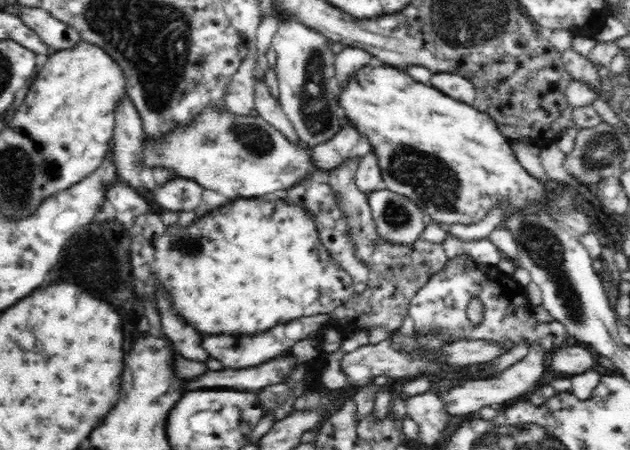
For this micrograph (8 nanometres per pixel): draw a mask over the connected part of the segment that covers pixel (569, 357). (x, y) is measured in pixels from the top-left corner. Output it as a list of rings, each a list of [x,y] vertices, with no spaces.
[[[576,343],[571,347],[564,347],[554,354],[549,365],[558,373],[566,374],[584,374],[596,366],[596,362],[601,362],[600,354],[596,353],[589,346]]]

